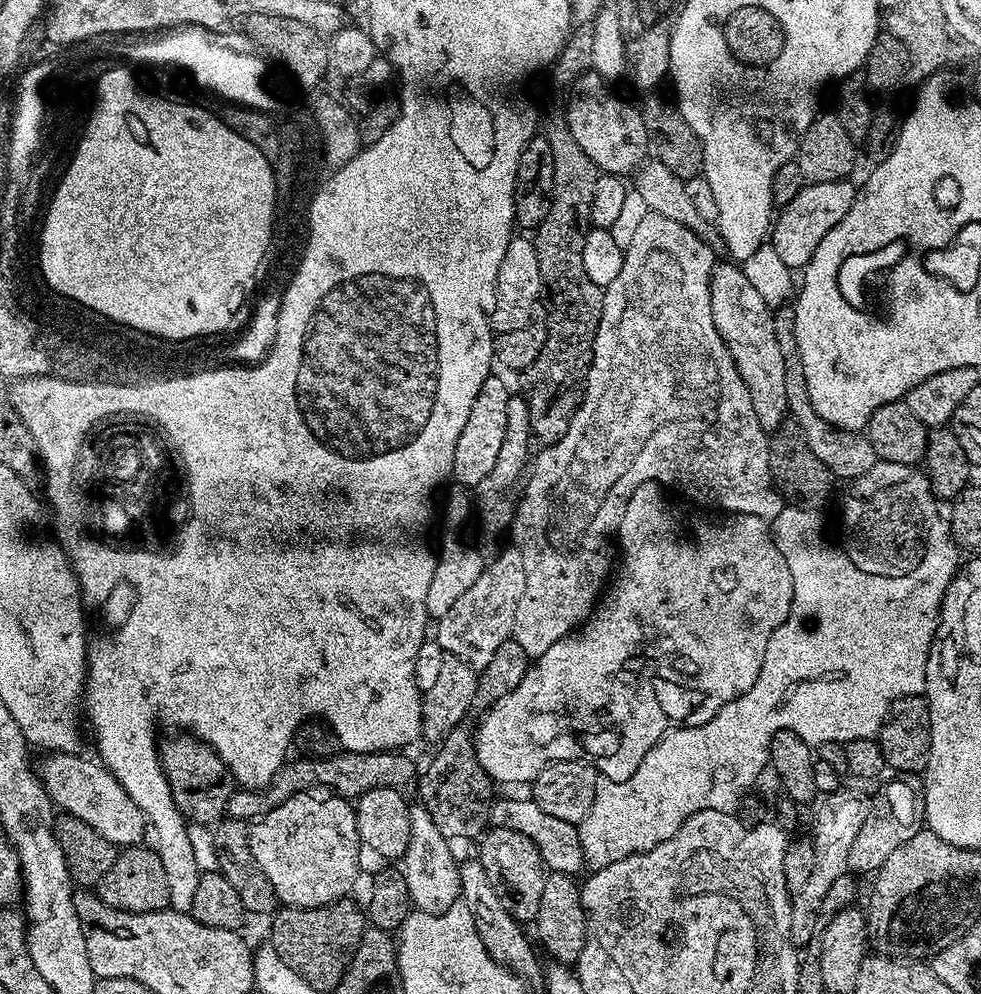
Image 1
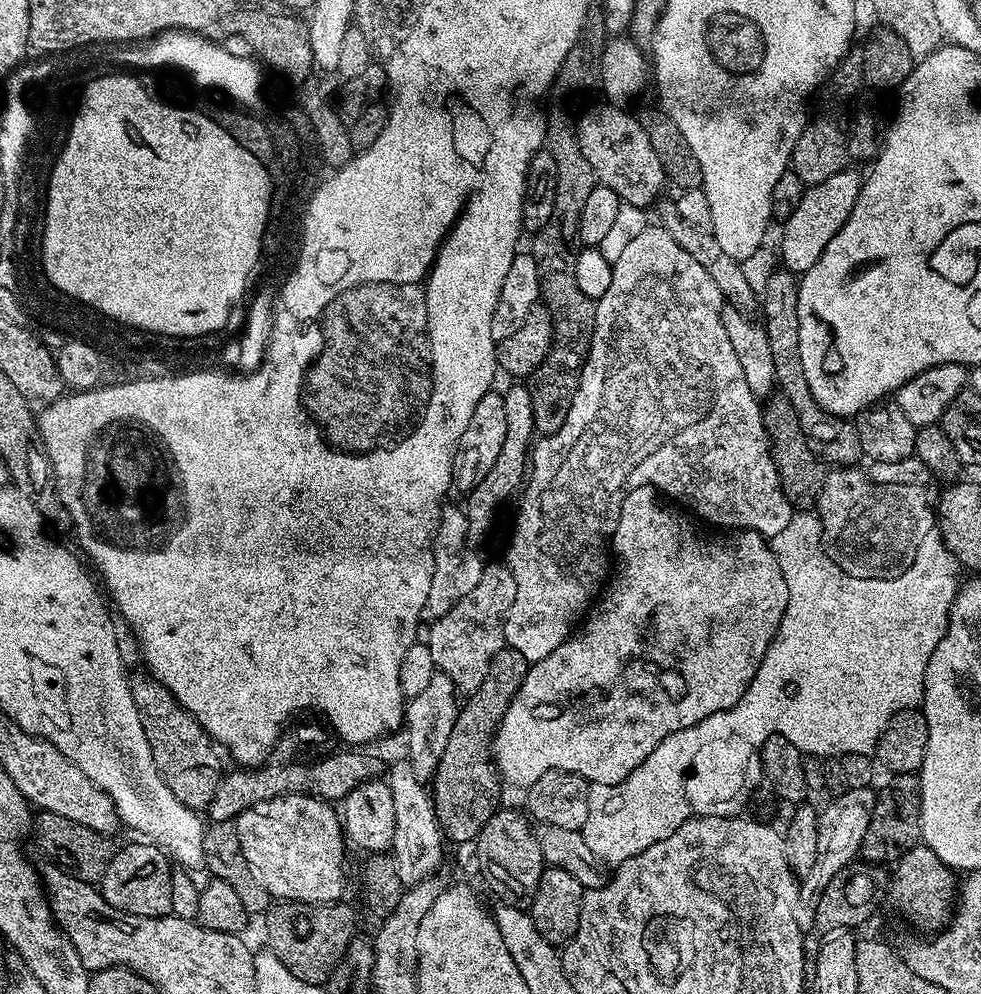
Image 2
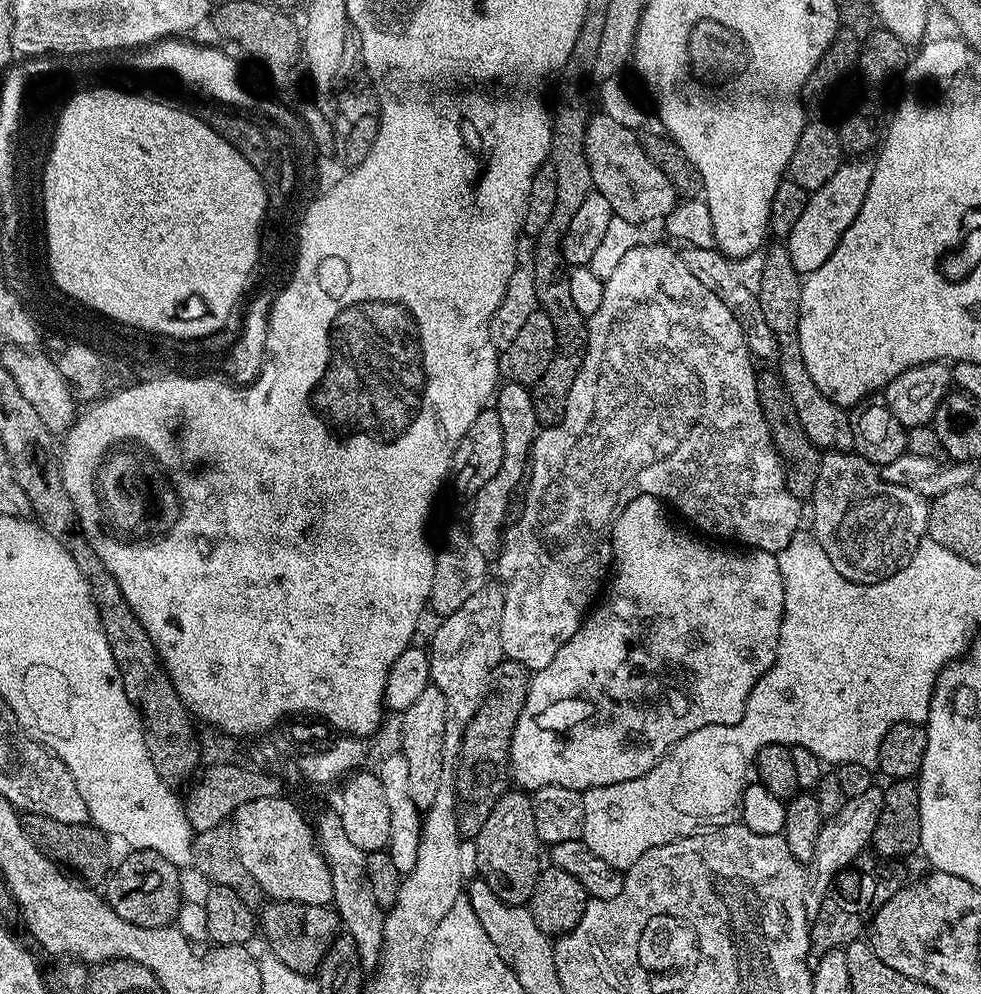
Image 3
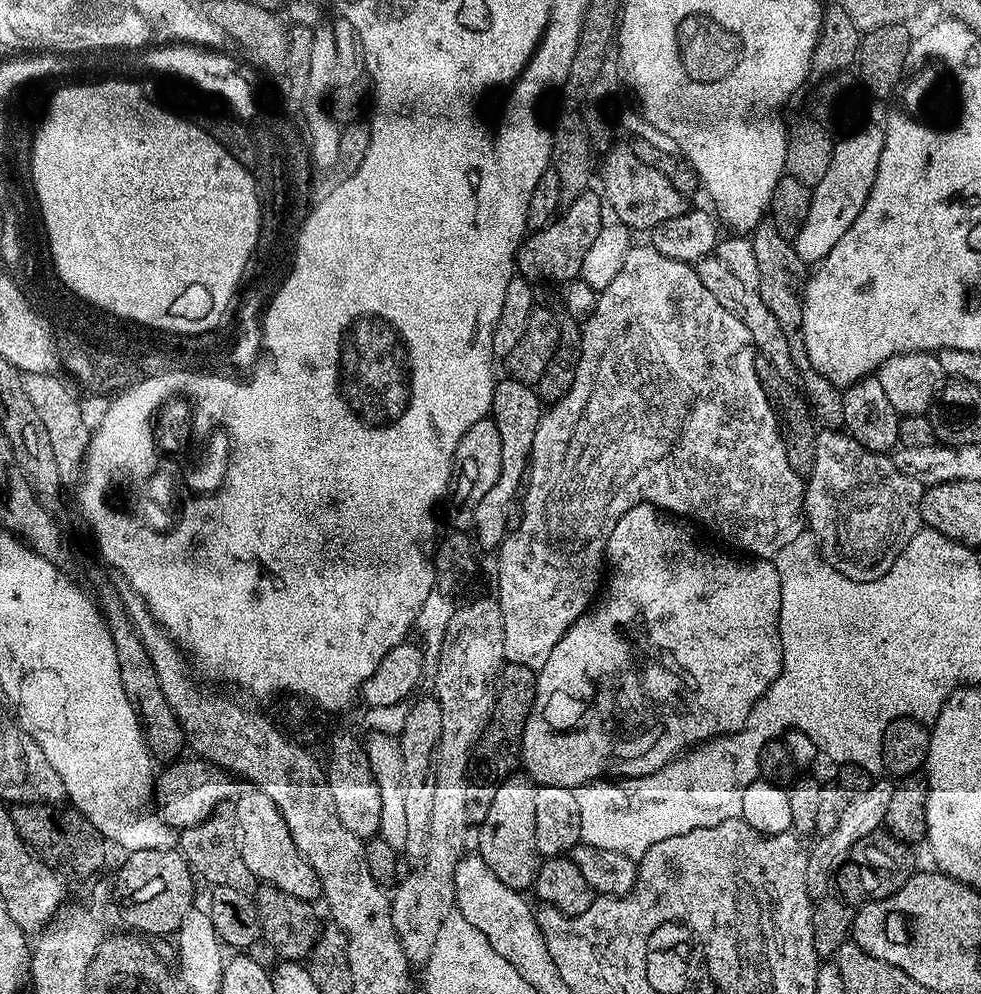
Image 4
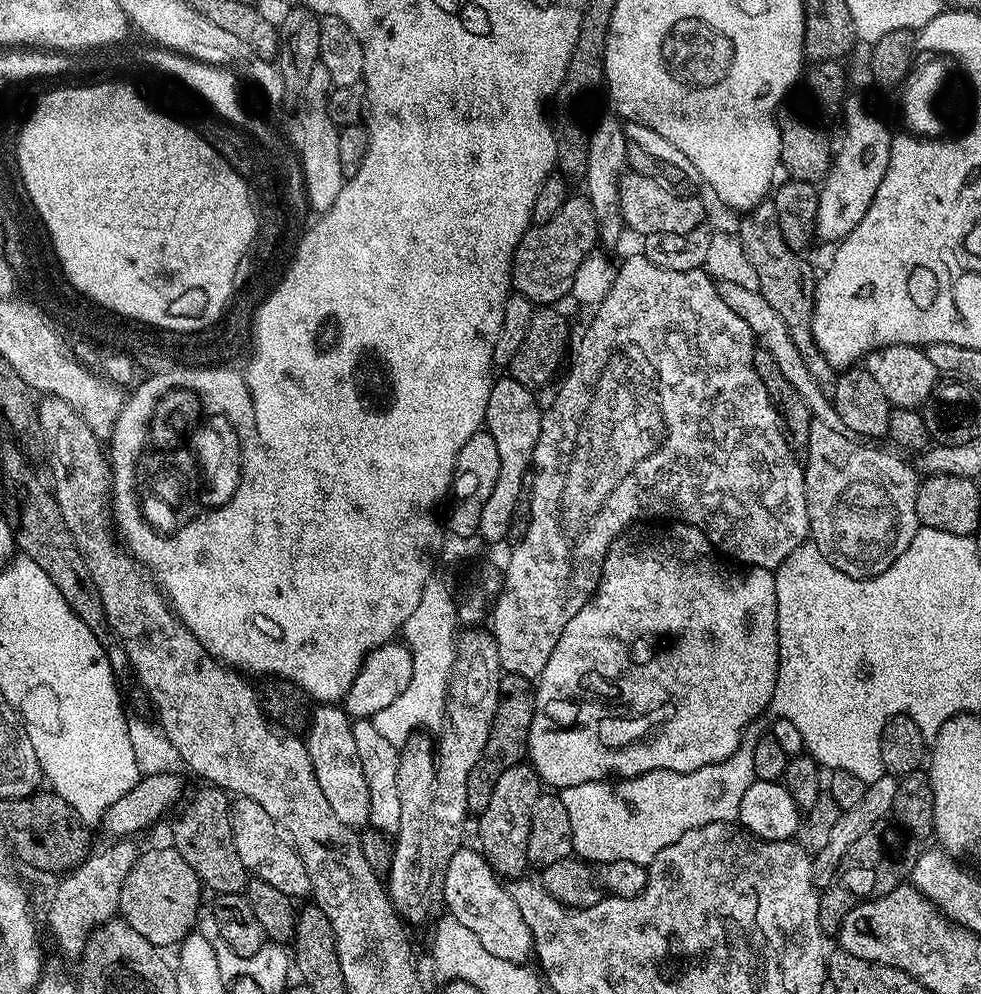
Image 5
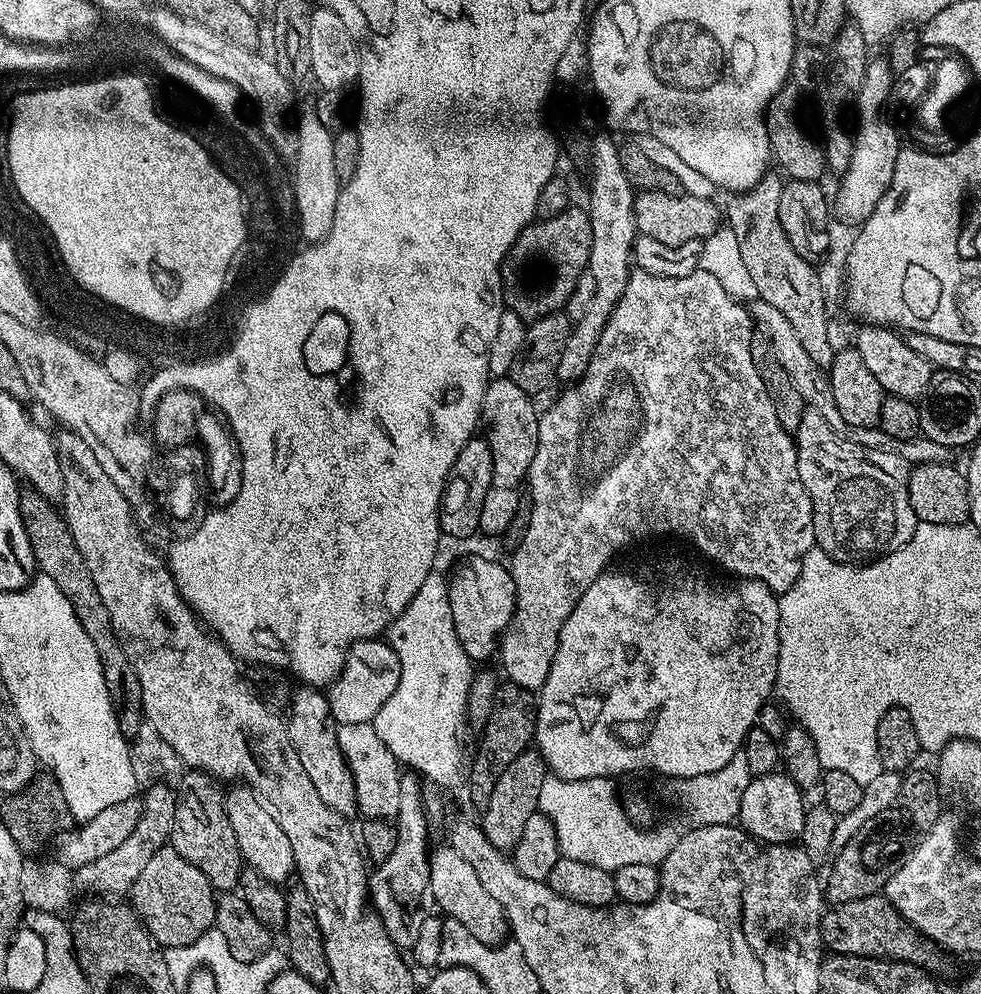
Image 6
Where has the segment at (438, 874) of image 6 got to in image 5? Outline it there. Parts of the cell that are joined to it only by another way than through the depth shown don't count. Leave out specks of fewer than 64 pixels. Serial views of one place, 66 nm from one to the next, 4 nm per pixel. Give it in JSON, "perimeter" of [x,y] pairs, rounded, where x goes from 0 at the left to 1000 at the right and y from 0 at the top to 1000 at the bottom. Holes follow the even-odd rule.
{"perimeter":[[[474,851],[466,855],[452,870],[453,873],[453,909],[456,921],[467,924],[475,936],[480,936],[483,944],[505,960],[507,964],[516,964],[516,968],[538,970],[543,965],[542,941],[532,915],[524,907],[521,896],[514,893],[511,882],[497,869],[492,856]]]}

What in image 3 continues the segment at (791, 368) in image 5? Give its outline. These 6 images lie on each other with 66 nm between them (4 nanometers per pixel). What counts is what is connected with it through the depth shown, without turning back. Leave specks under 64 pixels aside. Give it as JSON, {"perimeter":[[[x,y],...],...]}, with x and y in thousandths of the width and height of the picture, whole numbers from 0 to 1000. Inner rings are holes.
{"perimeter":[[[702,248],[700,253],[697,263],[703,272],[703,276],[707,276],[707,280],[712,280],[712,284],[716,284],[716,288],[720,288],[720,292],[728,295],[742,309],[744,316],[748,316],[748,320],[756,328],[758,341],[762,343],[764,355],[772,363],[790,363],[793,356],[791,338],[785,333],[785,328],[781,328],[781,316],[777,316],[774,297],[762,289],[757,277],[752,273],[751,267],[749,270],[746,267],[749,265],[729,248]]]}

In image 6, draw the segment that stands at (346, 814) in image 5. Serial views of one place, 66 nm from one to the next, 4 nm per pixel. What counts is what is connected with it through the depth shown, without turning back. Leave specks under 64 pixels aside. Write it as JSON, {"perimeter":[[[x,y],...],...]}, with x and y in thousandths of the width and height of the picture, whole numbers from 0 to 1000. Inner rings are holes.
{"perimeter":[[[317,690],[303,691],[299,695],[298,707],[292,716],[292,731],[298,754],[304,759],[304,767],[308,767],[308,775],[312,775],[328,807],[332,807],[332,811],[336,811],[336,815],[340,815],[346,821],[362,822],[365,812],[361,783],[355,773],[355,764],[345,751],[345,729],[338,721],[333,699],[327,693]]]}

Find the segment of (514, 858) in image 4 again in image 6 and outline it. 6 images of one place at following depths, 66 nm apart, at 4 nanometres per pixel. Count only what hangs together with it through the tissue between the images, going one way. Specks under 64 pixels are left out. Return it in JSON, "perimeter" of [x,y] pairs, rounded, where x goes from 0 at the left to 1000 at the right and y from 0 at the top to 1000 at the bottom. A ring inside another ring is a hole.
{"perimeter":[[[545,755],[528,759],[528,763],[524,763],[524,767],[516,771],[516,775],[512,775],[512,783],[508,783],[504,799],[499,799],[496,809],[491,813],[493,838],[508,856],[517,858],[525,854],[526,848],[532,843],[536,827],[540,827],[540,823],[547,820],[550,812],[548,799],[552,799],[552,787],[559,780],[559,770]]]}

